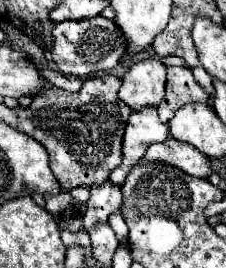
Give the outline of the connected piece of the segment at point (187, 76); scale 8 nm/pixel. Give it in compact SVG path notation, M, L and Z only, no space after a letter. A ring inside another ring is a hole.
M168 67L166 97L158 107L162 123L168 123L174 113L186 103L206 103L208 93L194 81L194 75L186 67Z

